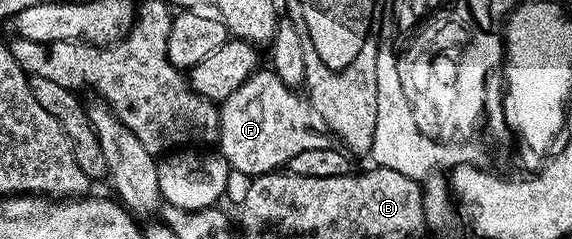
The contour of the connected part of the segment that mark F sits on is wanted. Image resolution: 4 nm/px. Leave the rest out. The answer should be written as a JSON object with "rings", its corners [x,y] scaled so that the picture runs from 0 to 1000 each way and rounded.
{"rings":[[[472,285],[449,289],[385,448],[381,628],[416,732],[453,736],[502,699],[521,636],[577,607],[577,548],[563,485],[523,372],[493,351]]]}

